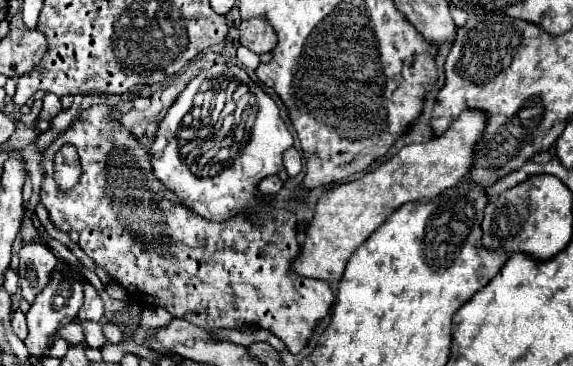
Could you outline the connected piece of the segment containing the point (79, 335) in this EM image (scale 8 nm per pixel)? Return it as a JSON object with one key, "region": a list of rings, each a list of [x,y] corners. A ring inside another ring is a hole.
{"region":[[[74,321],[70,325],[64,325],[60,329],[60,333],[56,333],[54,337],[56,339],[66,339],[68,343],[82,343],[84,341],[84,333],[82,333],[82,329]]]}

